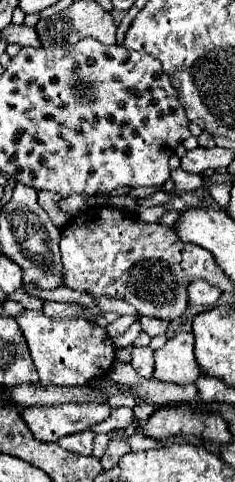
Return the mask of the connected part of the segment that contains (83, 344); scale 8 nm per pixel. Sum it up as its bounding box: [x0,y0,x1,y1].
[17,310,115,386]

